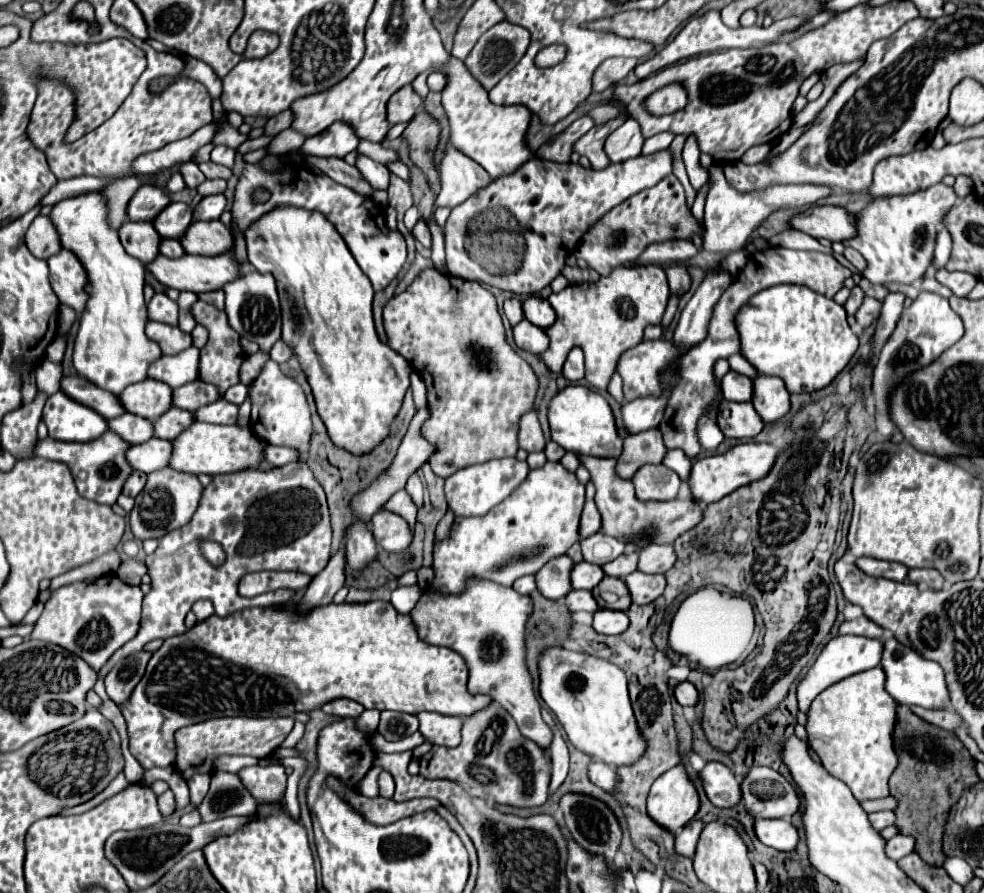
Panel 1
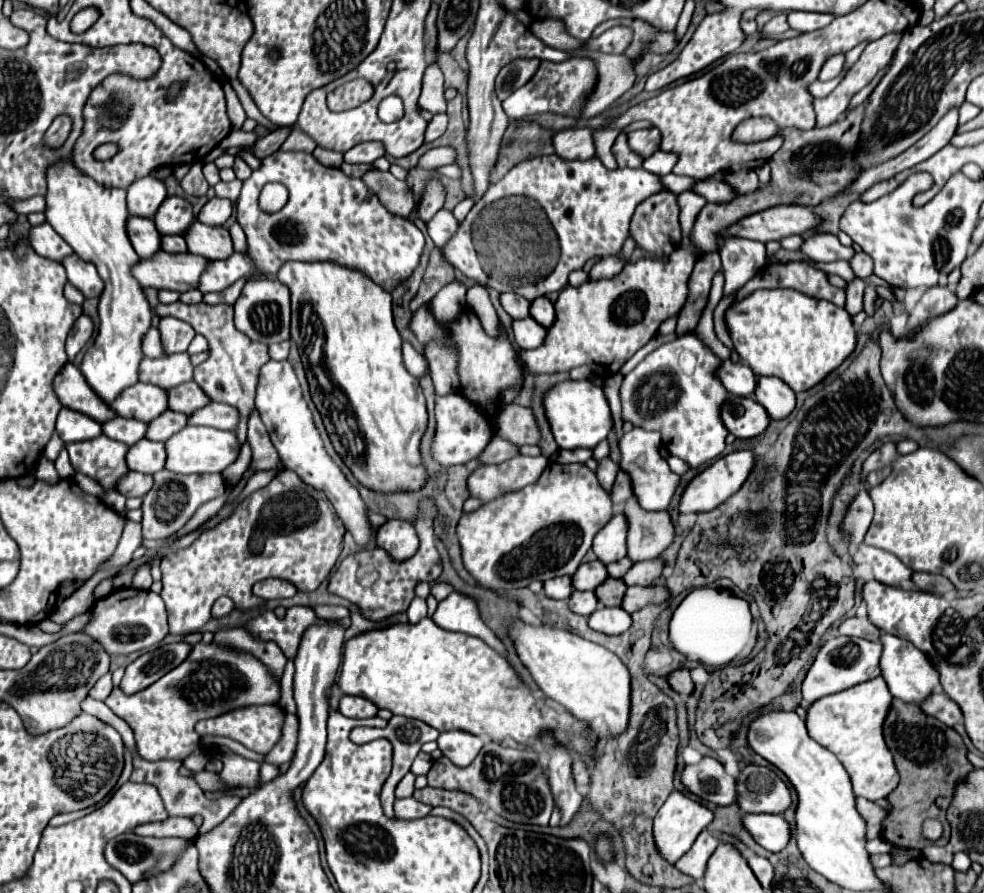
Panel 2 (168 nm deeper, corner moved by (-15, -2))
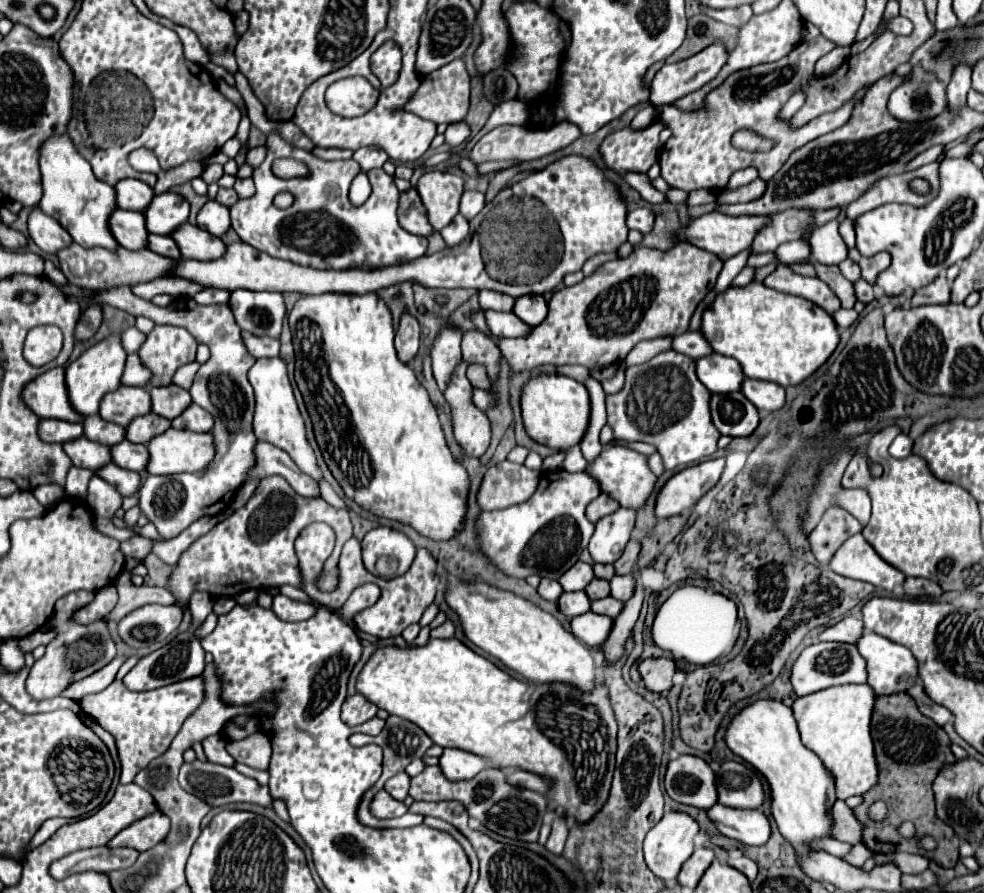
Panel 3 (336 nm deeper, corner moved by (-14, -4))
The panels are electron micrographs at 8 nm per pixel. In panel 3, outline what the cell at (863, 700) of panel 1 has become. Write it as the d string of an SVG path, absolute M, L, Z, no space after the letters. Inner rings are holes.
M868 684L834 686L808 696L800 696L792 704L802 744L820 756L824 768L834 776L836 798L862 796L878 780L874 744L870 738L870 716L876 694Z

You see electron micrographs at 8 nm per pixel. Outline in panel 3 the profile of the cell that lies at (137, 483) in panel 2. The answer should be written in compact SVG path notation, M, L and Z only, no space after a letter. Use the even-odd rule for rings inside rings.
M114 462L102 466L96 474L98 474L102 480L106 480L108 484L112 484L122 496L132 496L132 494L136 494L138 486L140 486L140 476L138 476L138 472L118 468Z

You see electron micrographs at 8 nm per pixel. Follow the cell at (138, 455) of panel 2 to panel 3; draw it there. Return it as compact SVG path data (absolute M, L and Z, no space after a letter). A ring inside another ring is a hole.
M124 440L122 444L110 448L110 454L112 454L112 462L118 464L120 468L134 470L134 472L146 470L146 460L148 460L146 444L134 444Z

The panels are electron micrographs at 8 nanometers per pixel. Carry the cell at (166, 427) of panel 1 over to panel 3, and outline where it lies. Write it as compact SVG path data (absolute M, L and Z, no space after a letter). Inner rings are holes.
M150 412L150 414L138 416L132 424L126 426L126 440L148 444L154 436L158 436L158 432L164 432L168 426L170 426L170 420Z

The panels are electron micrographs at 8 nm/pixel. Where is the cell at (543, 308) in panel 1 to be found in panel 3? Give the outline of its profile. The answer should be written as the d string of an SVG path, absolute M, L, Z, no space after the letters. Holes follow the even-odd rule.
M520 296L520 298L516 298L512 312L524 324L534 328L534 326L538 326L546 318L548 306L546 306L546 300L542 296Z

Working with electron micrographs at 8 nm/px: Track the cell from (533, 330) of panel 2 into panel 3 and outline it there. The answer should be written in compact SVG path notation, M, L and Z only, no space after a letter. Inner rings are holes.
M486 310L484 314L490 332L498 338L516 338L516 336L526 336L526 332L530 332L528 324L524 324L514 312Z

